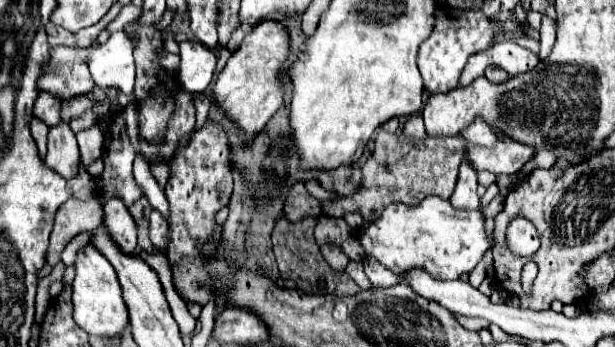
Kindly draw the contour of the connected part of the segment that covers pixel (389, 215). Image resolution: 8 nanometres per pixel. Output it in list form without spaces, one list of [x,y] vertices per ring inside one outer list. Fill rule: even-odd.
[[[427,196],[419,206],[391,204],[377,222],[359,230],[365,254],[375,256],[395,274],[409,268],[425,268],[437,280],[457,280],[469,274],[487,250],[495,246],[493,232],[487,234],[485,218],[479,210],[455,210],[449,200]]]

